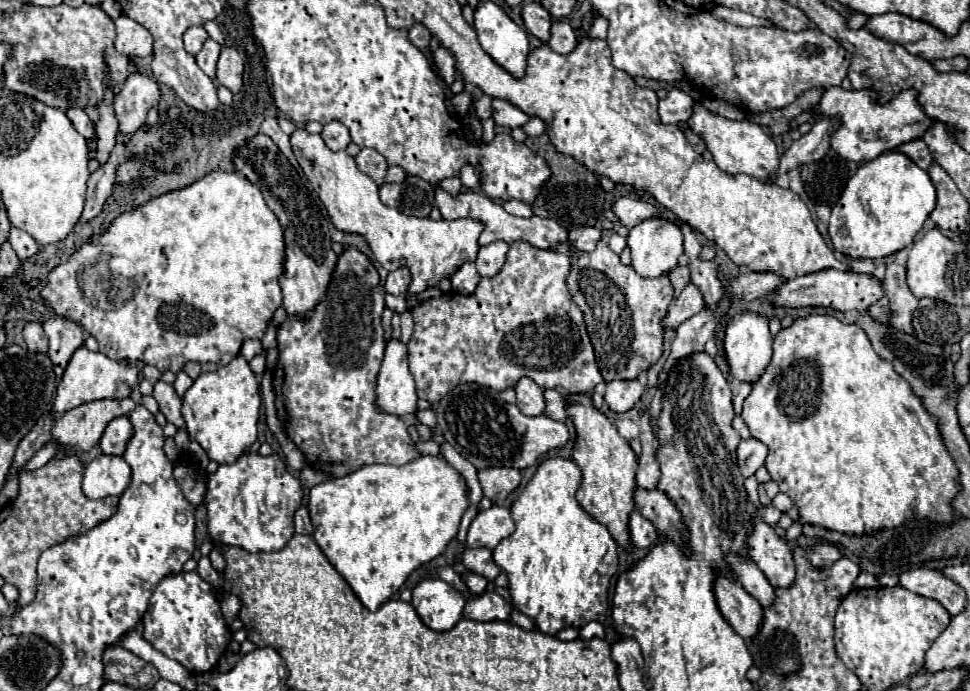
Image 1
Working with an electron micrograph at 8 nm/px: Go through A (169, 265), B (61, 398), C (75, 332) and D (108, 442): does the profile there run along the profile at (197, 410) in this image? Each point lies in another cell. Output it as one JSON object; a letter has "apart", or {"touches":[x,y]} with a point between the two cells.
{"A":{"touches":[230,361]},"B":"apart","C":"apart","D":"apart"}

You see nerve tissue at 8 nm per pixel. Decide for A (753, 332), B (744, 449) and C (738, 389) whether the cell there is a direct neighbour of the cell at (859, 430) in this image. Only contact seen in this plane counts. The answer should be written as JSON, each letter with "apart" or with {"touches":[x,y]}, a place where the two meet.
{"A":{"touches":[767,362]},"B":{"touches":[764,444]},"C":{"touches":[745,398]}}

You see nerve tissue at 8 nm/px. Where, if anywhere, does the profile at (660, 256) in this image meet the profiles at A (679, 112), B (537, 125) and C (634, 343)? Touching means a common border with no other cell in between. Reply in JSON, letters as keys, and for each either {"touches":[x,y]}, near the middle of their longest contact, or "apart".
{"A":"apart","B":"apart","C":{"touches":[646,276]}}

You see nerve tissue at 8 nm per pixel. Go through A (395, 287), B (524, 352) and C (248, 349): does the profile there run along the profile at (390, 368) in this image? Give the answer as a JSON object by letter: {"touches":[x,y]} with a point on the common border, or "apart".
{"A":"apart","B":{"touches":[411,373]},"C":"apart"}

